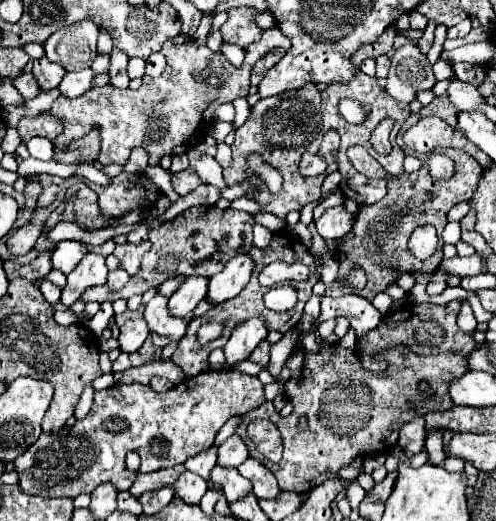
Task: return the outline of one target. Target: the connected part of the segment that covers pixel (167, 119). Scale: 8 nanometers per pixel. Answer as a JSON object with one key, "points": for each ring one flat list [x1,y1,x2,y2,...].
{"points":[[265,29,257,43,251,43,245,51,241,67,233,67,223,55,209,51,207,47,195,45,193,39,173,37,161,49,167,59,167,69,161,77,143,77,143,85,137,91,117,89,113,85,95,87,87,95,77,99,59,97,51,105,51,113,61,117,65,123,59,139,53,141,55,147,71,139,87,135,93,127,101,129,101,153,99,163,125,165,135,147,145,149,149,155,149,165,159,165,163,155,181,155,203,141,207,127,213,123,213,113,221,103,231,103,237,97,249,95,249,75,253,63,259,61,271,49,289,49,289,39,277,29]]}

